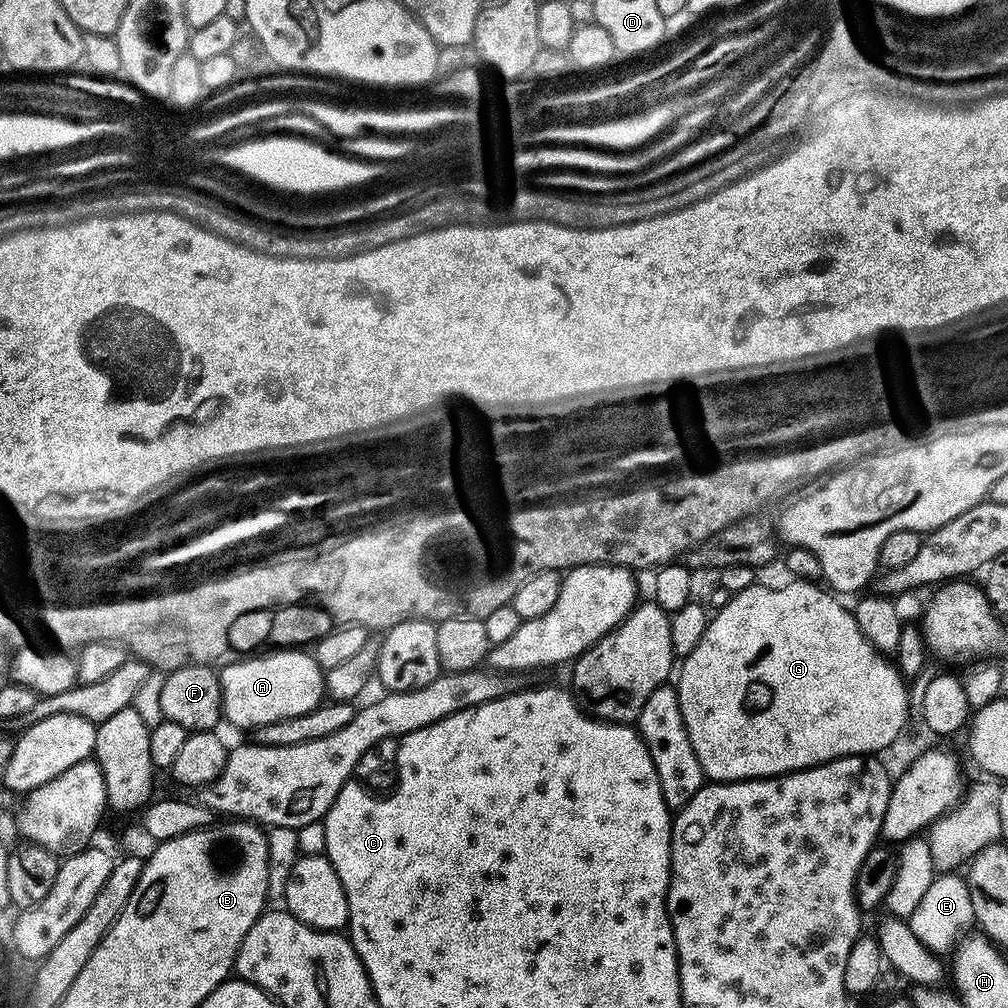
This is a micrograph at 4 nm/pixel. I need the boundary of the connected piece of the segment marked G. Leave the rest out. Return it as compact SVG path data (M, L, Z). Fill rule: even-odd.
M788 583L792 584L786 585L785 588L753 586L735 593L729 599L732 601L717 616L715 613L709 619L706 634L702 634L702 642L698 642L698 646L694 646L694 650L688 656L683 657L682 663L679 665L678 691L682 706L682 718L686 722L686 730L690 734L694 754L709 781L763 780L770 776L783 776L786 772L800 772L803 768L813 768L843 756L880 754L883 748L890 747L899 738L904 723L908 718L910 719L909 685L906 683L905 677L885 653L877 652L874 645L864 637L862 630L858 628L855 615L849 609L847 612L836 601L839 599L831 591L821 587L819 583Z

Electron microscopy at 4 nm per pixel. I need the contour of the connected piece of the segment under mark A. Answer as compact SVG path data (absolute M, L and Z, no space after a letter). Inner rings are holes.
M272 650L269 656L256 654L251 658L237 659L219 669L220 689L224 699L222 713L225 721L229 720L236 728L255 729L261 724L278 722L282 718L294 718L320 707L325 699L324 672L316 665L316 659L304 650Z

